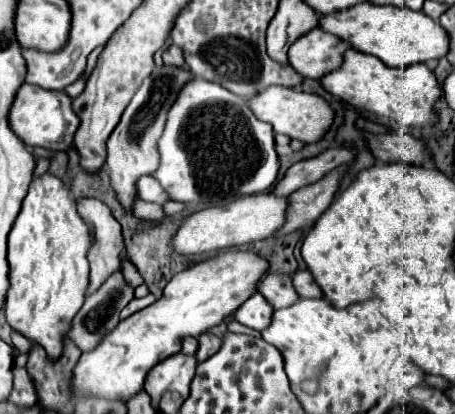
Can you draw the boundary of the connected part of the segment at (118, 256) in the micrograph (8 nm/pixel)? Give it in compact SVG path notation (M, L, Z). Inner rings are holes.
M81 198L77 200L77 210L91 228L93 238L93 246L89 252L91 278L87 288L87 296L91 296L109 276L121 270L125 242L121 234L121 224L113 218L111 210L101 200Z

